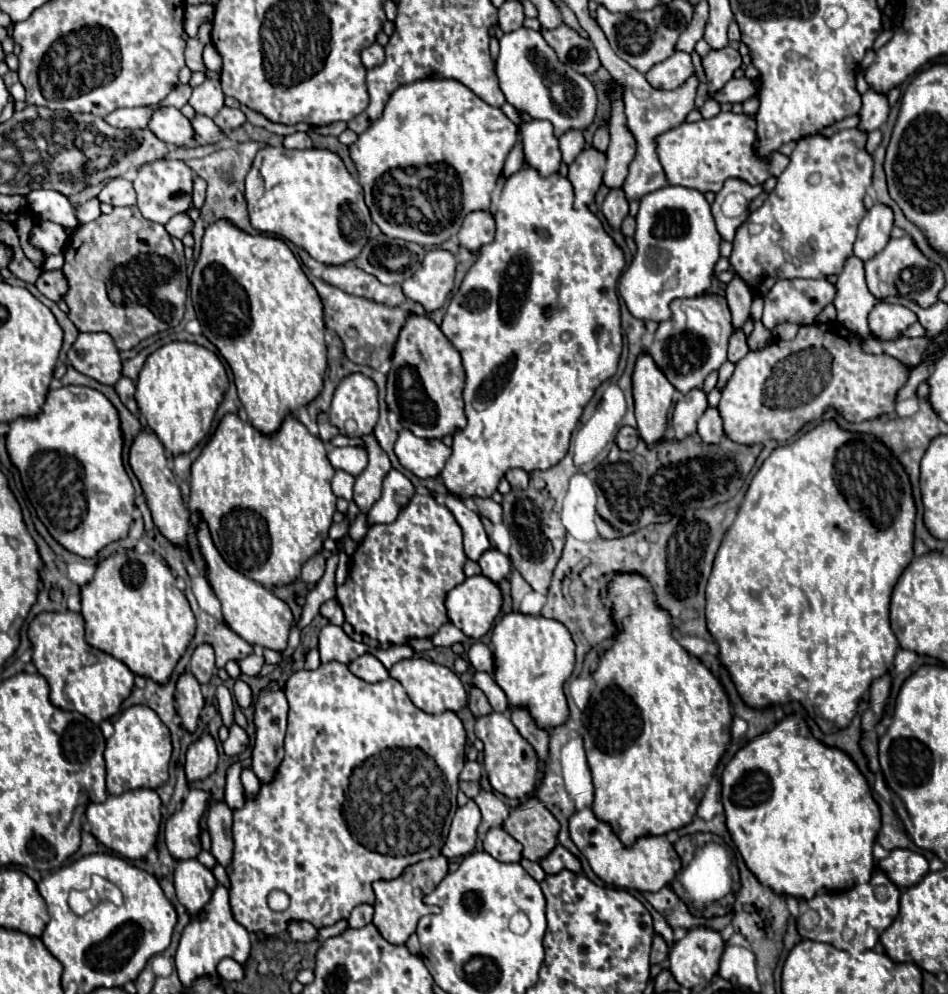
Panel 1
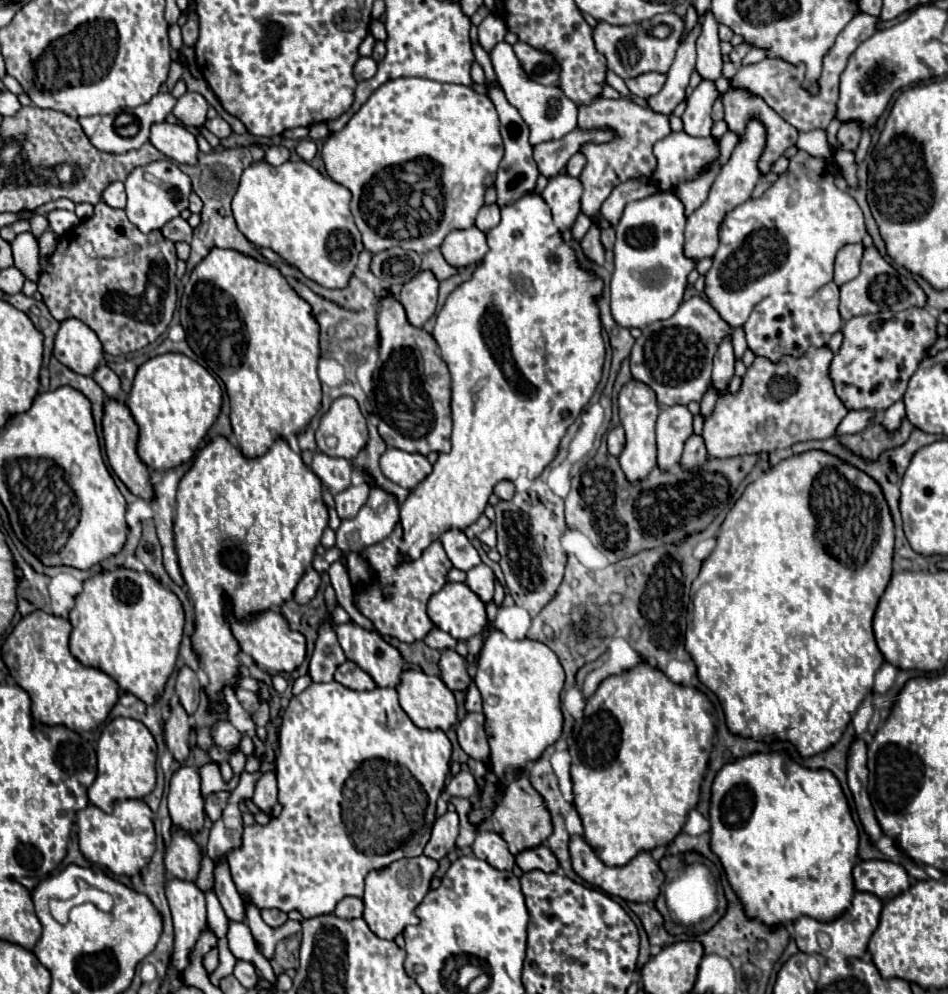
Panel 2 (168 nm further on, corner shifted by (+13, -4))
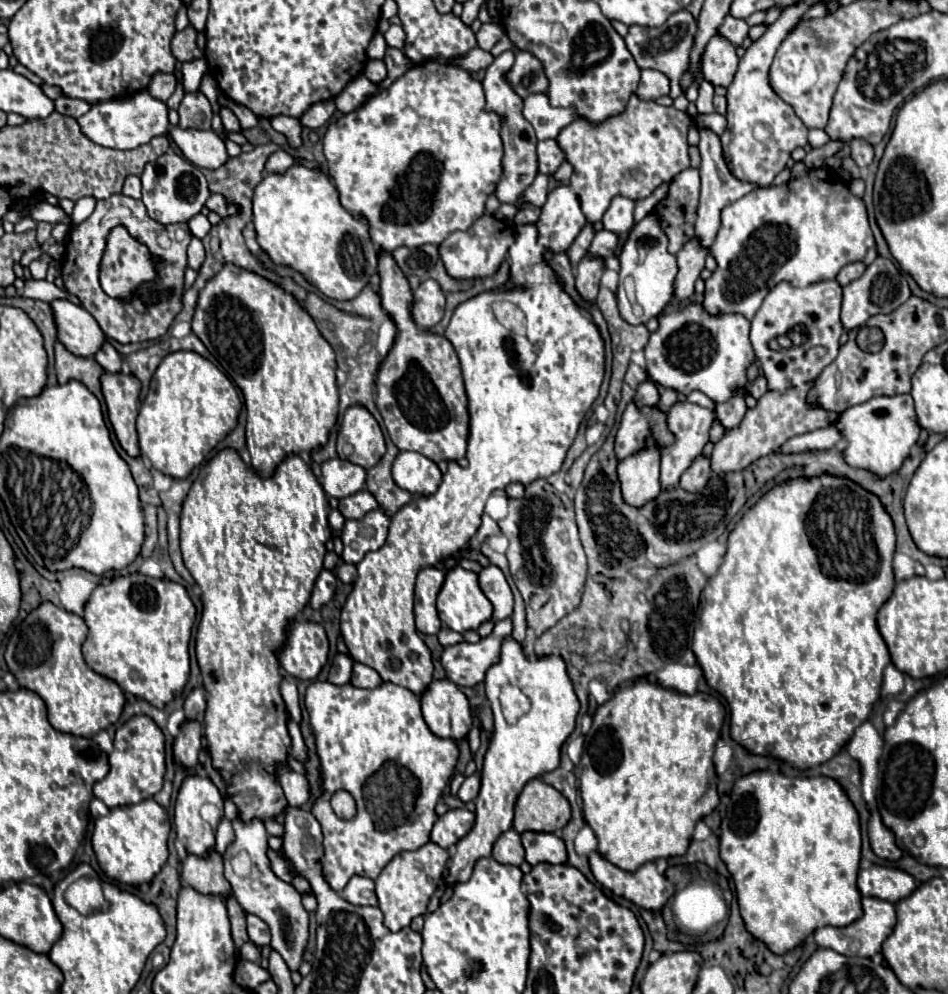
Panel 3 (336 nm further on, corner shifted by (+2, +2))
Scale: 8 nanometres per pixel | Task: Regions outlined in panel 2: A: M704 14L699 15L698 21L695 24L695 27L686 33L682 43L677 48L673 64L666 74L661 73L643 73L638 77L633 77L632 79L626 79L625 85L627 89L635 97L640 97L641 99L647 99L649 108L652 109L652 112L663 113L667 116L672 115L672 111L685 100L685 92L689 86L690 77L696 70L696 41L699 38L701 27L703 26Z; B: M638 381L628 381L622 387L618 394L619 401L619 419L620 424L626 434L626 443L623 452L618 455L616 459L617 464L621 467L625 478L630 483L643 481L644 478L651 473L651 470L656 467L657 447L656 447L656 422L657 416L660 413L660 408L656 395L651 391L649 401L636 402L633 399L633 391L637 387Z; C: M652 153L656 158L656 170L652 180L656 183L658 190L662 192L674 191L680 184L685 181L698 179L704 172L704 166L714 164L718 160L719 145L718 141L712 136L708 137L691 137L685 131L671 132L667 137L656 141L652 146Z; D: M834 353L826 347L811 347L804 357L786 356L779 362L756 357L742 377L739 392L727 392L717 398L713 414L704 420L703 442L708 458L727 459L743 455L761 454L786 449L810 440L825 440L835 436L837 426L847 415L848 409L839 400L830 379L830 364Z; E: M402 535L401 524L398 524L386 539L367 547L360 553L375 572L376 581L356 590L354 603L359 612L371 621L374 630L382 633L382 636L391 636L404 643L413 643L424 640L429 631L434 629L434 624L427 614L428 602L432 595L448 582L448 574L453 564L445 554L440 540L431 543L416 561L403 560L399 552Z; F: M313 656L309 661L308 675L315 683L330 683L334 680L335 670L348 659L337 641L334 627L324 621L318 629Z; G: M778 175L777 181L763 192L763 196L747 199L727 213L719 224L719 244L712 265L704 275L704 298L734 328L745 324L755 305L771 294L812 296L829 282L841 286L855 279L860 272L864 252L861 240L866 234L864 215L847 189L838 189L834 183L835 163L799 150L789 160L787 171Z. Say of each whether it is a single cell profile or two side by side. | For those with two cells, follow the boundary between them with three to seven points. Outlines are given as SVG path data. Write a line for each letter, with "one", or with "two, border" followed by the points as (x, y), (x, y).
A: two, border (666, 74), (665, 83), (662, 87), (647, 99)
B: one
C: one
D: one
E: one
F: one
G: two, border (860, 243), (845, 244), (836, 253), (833, 263), (833, 280)

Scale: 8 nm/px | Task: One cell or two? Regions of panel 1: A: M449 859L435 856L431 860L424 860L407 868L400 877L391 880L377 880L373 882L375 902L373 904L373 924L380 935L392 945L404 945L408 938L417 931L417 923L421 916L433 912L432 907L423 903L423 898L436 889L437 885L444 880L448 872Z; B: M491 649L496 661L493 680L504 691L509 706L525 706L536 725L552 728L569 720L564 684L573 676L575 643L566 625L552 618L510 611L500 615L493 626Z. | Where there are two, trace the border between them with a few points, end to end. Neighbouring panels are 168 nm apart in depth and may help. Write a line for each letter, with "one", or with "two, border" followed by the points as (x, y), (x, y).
A: one
B: one

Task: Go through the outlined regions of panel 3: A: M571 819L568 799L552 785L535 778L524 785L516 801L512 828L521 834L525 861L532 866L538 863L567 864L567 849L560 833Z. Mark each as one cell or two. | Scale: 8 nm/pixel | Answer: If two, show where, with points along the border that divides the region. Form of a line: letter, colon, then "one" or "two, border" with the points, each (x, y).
A: two, border (559, 833), (528, 830), (521, 834)

